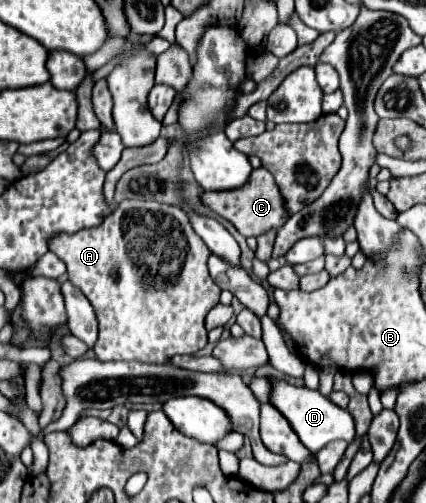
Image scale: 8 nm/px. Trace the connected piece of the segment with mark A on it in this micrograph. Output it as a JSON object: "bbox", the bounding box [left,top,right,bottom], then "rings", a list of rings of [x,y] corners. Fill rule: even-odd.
{"bbox":[50,199,220,363],"rings":[[[124,199],[98,227],[78,231],[72,239],[74,241],[62,241],[62,235],[58,235],[50,243],[50,251],[66,263],[68,281],[90,299],[96,311],[100,335],[94,353],[100,361],[164,363],[172,355],[194,355],[206,347],[208,331],[204,327],[204,315],[218,303],[220,287],[208,275],[206,263],[212,251],[192,231],[180,207],[158,201]]]}

